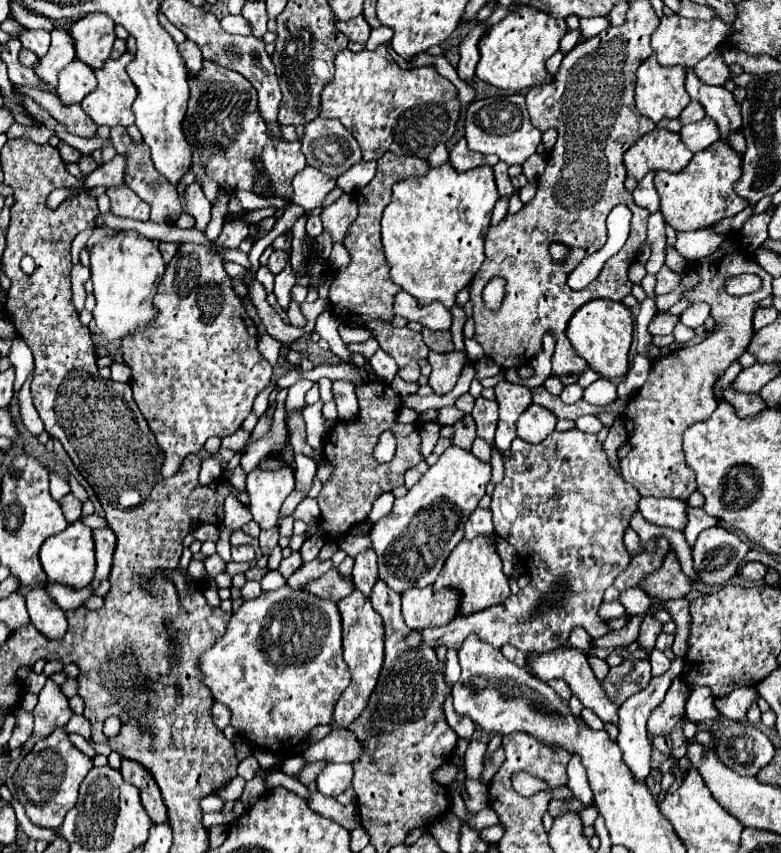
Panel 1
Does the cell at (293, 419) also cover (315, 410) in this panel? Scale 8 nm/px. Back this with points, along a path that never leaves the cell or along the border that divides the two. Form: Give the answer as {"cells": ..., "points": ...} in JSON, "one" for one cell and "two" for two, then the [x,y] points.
{"cells":"two","points":[[302,412],[302,415],[304,416],[306,422],[308,445],[310,445],[310,447],[312,447],[312,449],[315,449],[316,451],[323,452]]}

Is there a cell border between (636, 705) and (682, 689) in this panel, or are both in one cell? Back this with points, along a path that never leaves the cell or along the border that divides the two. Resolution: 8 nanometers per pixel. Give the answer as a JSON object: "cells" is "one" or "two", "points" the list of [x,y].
{"cells":"two","points":[[652,737],[647,732],[647,722],[650,715],[663,701],[672,681],[676,677],[681,676]]}

